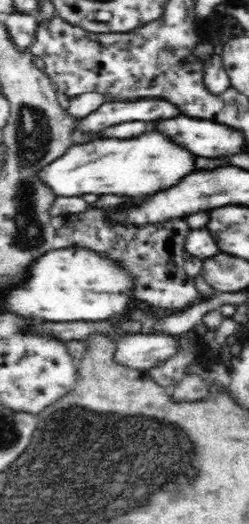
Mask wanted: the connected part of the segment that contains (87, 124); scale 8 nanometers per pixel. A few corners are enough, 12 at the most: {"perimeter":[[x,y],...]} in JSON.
{"perimeter":[[167,99],[107,101],[77,129],[183,116]]}

